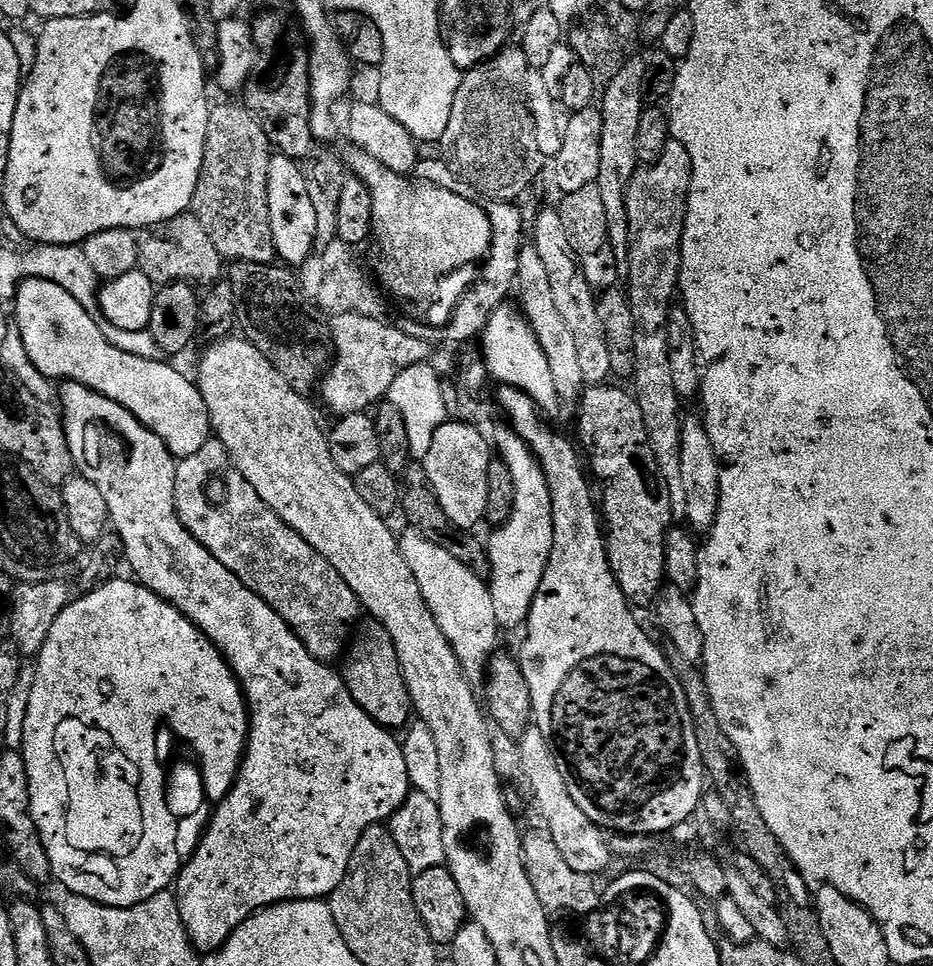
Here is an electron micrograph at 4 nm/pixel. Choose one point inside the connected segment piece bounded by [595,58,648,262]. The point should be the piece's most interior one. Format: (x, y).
(624, 104)

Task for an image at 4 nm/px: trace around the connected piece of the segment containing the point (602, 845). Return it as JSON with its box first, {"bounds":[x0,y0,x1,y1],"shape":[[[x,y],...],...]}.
{"bounds":[518,726,614,878],"shape":[[[532,726],[519,737],[518,744],[520,764],[528,775],[528,784],[532,787],[533,794],[536,795],[536,804],[544,815],[546,830],[554,838],[558,850],[562,850],[562,856],[566,858],[566,862],[570,862],[570,866],[574,866],[574,870],[593,878],[599,877],[599,872],[606,871],[614,861],[609,837],[605,829],[590,822],[590,818],[586,818],[586,814],[582,814],[582,809],[574,803],[574,798],[570,798],[560,759],[556,757],[551,740],[541,728]]]}

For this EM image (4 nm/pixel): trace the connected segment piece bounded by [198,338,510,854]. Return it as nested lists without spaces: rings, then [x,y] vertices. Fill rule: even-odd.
[[[236,339],[213,343],[209,347],[212,349],[200,360],[198,387],[212,419],[215,439],[226,446],[236,469],[244,475],[246,482],[250,482],[250,486],[254,486],[254,490],[258,490],[258,498],[262,498],[262,502],[266,502],[266,506],[270,506],[282,522],[302,534],[302,538],[306,538],[306,542],[310,542],[310,546],[314,546],[314,550],[318,550],[318,554],[322,554],[322,558],[326,558],[330,566],[342,574],[346,586],[356,592],[361,609],[371,619],[386,626],[394,642],[394,650],[398,650],[398,662],[402,666],[408,693],[412,696],[415,715],[428,724],[438,744],[442,770],[442,790],[438,801],[445,827],[446,854],[456,854],[454,840],[462,836],[462,824],[468,824],[468,806],[470,820],[490,822],[492,816],[488,814],[500,816],[498,806],[510,804],[509,797],[504,793],[504,784],[500,781],[500,772],[496,769],[496,752],[492,749],[492,736],[488,733],[490,724],[481,697],[480,700],[476,697],[472,689],[473,681],[461,666],[450,642],[446,642],[446,634],[442,634],[442,626],[438,626],[430,606],[426,606],[426,598],[422,598],[422,590],[418,590],[418,578],[414,578],[414,570],[410,570],[400,552],[397,533],[388,529],[389,521],[385,517],[366,506],[362,494],[358,494],[355,479],[338,470],[330,454],[325,429],[320,429],[316,412],[304,397],[307,395],[286,382],[286,378],[274,370],[271,362],[249,340]]]

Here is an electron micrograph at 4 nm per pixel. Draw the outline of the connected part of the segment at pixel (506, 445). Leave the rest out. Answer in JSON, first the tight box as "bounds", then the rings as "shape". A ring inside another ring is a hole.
{"bounds":[486,430,554,629],"shape":[[[507,430],[500,436],[499,459],[510,466],[514,478],[514,508],[512,517],[499,525],[486,540],[486,560],[492,563],[492,601],[497,625],[501,629],[516,628],[525,623],[532,609],[534,598],[548,568],[548,559],[554,542],[552,525],[552,494],[548,480],[536,461],[536,455],[527,442],[515,430]]]}

